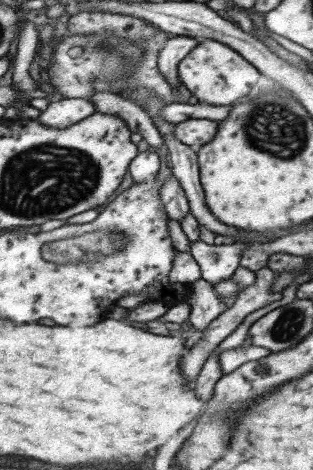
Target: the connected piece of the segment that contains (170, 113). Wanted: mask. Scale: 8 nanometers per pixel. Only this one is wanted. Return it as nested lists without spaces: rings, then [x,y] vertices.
[[[173,102],[165,104],[160,109],[160,117],[169,123],[181,123],[188,119],[204,119],[211,121],[221,121],[228,116],[229,110],[234,103],[229,105],[209,105],[198,102],[197,104],[183,104]]]

